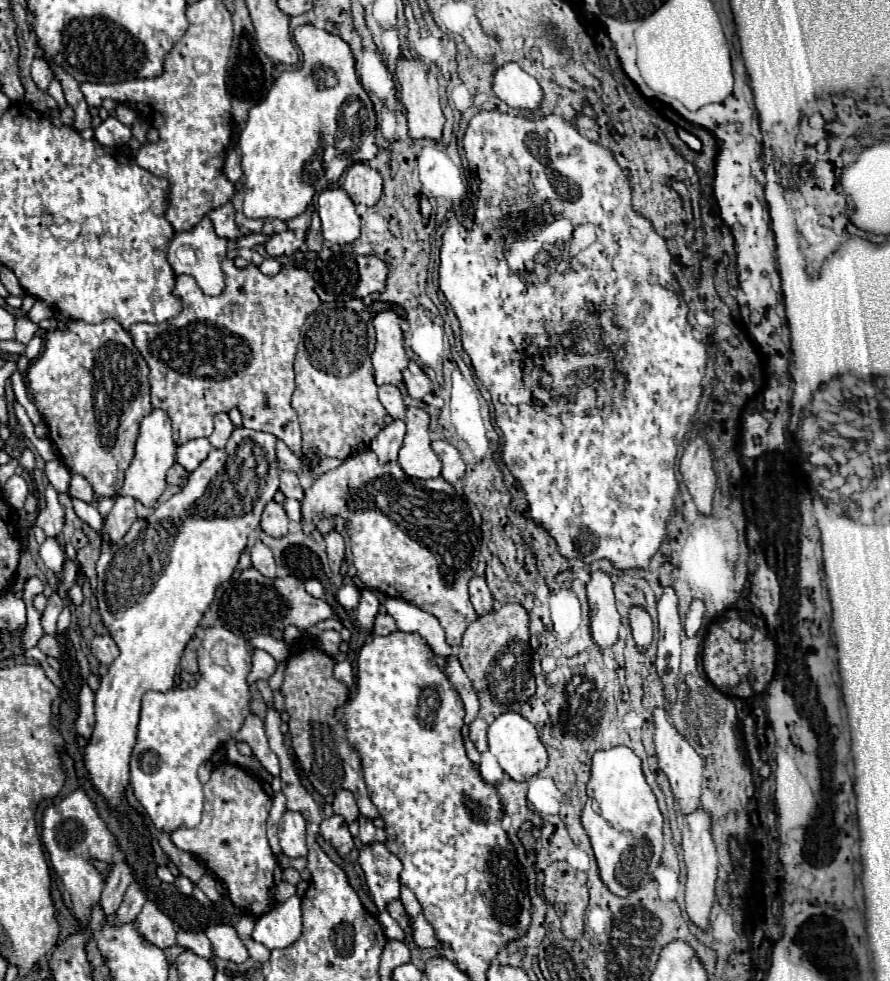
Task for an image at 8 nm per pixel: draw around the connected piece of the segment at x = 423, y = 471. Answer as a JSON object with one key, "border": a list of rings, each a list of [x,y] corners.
{"border":[[[420,408],[406,410],[406,436],[398,452],[400,468],[420,480],[430,480],[440,476],[440,460],[430,448],[428,436],[428,414]]]}

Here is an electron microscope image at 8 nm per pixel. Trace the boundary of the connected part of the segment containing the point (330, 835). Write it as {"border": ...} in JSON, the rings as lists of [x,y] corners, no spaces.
{"border":[[[330,816],[330,818],[322,820],[320,834],[324,836],[326,842],[330,842],[336,848],[336,852],[340,856],[346,856],[352,850],[352,846],[354,846],[352,836],[350,836],[348,826],[346,826],[342,816]]]}

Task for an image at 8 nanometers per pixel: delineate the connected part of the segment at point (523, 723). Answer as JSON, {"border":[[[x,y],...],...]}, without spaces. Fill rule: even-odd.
{"border":[[[504,712],[492,722],[492,726],[488,728],[488,744],[490,744],[490,752],[498,760],[500,768],[516,782],[524,782],[524,780],[536,776],[548,764],[548,754],[538,740],[536,728],[526,718],[522,718],[518,712]]]}

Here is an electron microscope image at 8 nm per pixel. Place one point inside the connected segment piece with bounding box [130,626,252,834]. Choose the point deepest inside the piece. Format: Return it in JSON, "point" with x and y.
{"point":[180,729]}

